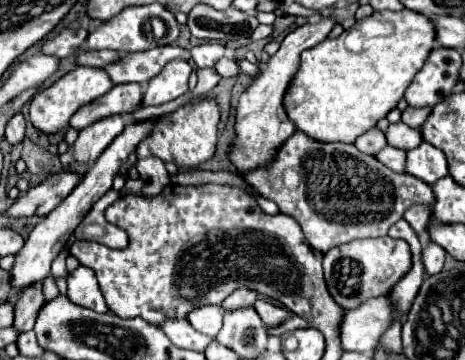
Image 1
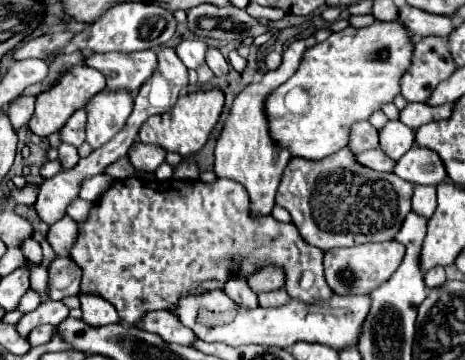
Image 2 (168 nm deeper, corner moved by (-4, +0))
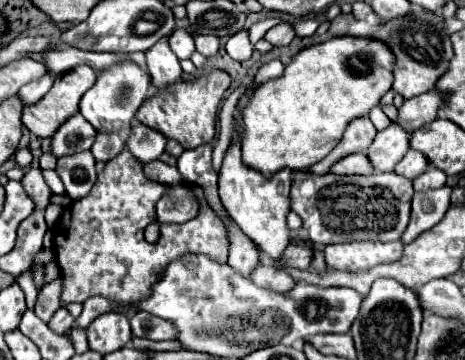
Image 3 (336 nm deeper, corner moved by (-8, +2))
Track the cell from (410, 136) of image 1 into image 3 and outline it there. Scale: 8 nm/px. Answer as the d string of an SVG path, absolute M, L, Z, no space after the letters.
M392 122L386 130L378 132L372 148L366 150L368 158L378 172L392 172L394 166L404 158L410 148L410 132L404 130L400 124Z

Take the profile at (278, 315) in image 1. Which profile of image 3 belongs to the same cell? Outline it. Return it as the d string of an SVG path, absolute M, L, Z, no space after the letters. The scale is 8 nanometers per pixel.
M258 266L252 272L252 282L260 288L274 290L278 294L284 294L284 292L292 290L292 286L296 286L296 282L292 280L290 274L286 274L284 270L278 270L274 266Z

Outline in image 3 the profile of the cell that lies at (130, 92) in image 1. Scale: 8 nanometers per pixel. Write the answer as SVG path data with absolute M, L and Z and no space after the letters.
M74 114L52 136L52 154L60 158L66 154L90 150L94 138L96 130L92 128L92 124L82 114Z

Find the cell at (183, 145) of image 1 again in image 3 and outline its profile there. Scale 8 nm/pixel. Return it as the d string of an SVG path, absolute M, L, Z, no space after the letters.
M212 70L194 82L178 82L172 86L172 90L168 90L168 94L164 94L164 98L152 98L152 102L144 102L136 112L136 118L166 138L180 142L186 150L198 148L208 144L216 134L216 112L228 86L230 76L222 70Z

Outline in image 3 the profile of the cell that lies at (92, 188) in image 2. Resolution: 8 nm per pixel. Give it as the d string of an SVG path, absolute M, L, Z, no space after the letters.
M90 150L58 158L56 172L62 178L66 194L72 200L84 198L92 190L92 186L96 184L98 176L96 176L94 164L96 164L96 160L92 158Z

